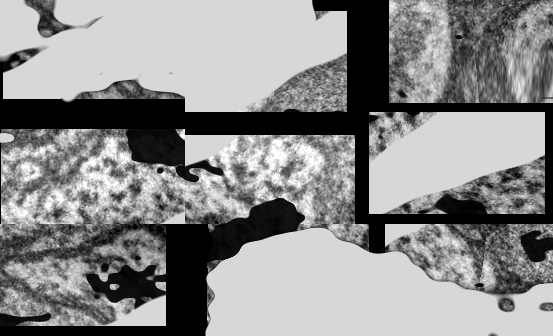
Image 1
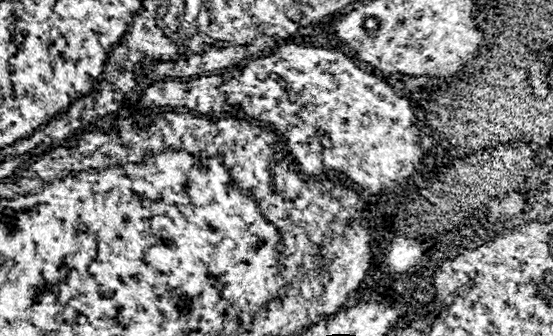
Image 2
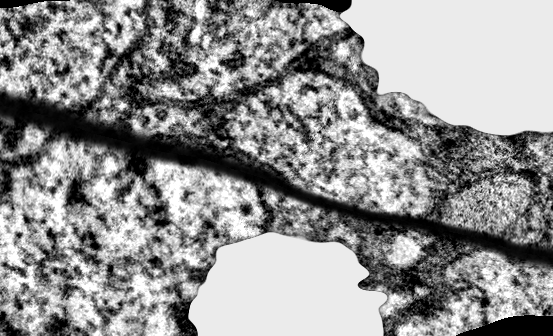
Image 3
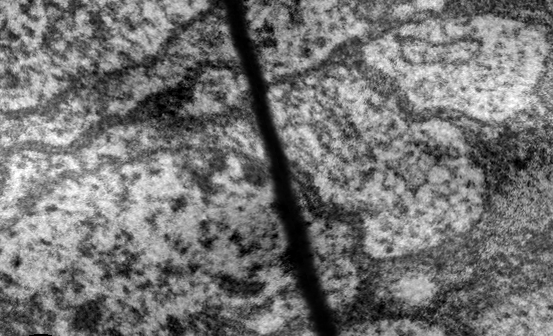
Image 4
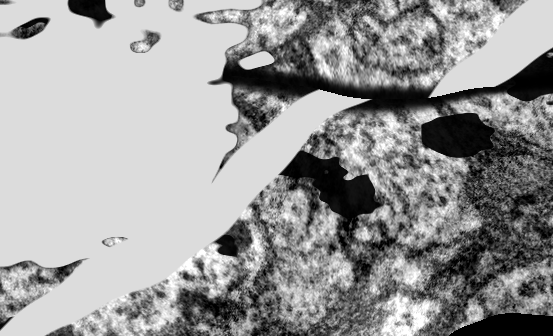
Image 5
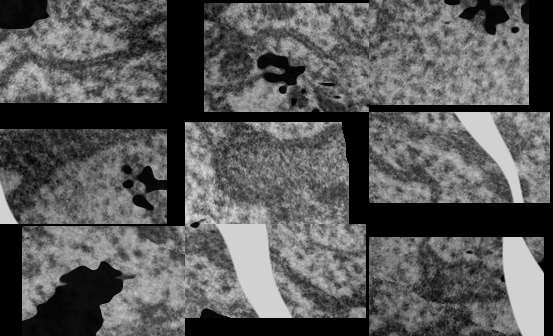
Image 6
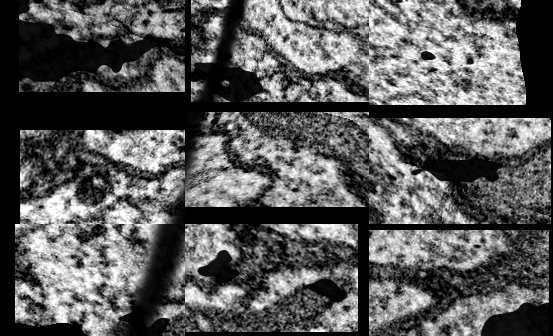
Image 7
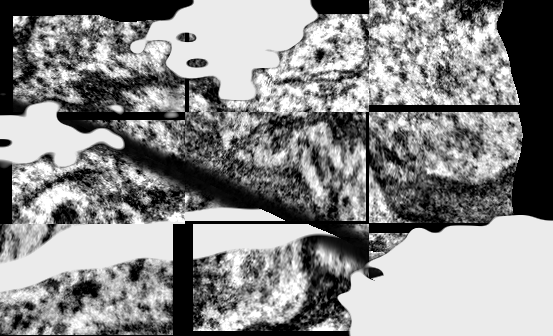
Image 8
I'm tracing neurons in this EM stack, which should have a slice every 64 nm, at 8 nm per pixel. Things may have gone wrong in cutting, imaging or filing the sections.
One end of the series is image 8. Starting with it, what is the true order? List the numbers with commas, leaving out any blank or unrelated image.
8, 7, 6, 5, 4, 3, 2, 1

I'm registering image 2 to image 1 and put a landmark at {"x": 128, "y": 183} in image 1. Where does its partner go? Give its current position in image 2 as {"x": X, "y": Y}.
{"x": 99, "y": 207}

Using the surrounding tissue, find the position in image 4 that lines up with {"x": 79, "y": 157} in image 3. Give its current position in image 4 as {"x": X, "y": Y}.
{"x": 134, "y": 169}

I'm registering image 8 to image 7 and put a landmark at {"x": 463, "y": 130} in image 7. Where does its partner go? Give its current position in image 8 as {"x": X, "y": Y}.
{"x": 426, "y": 142}

